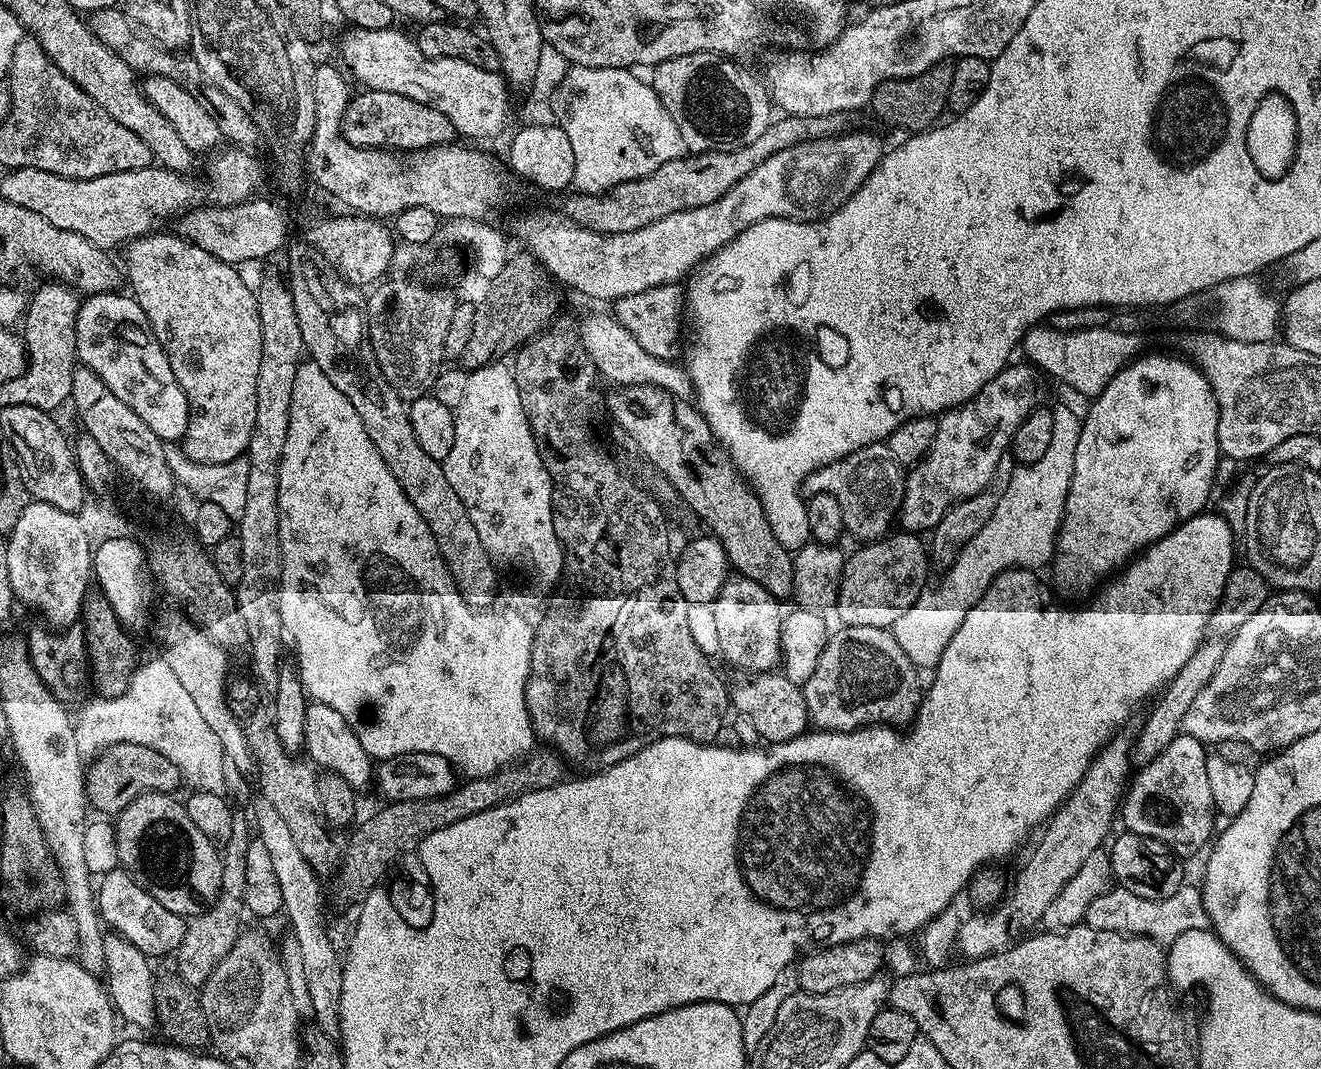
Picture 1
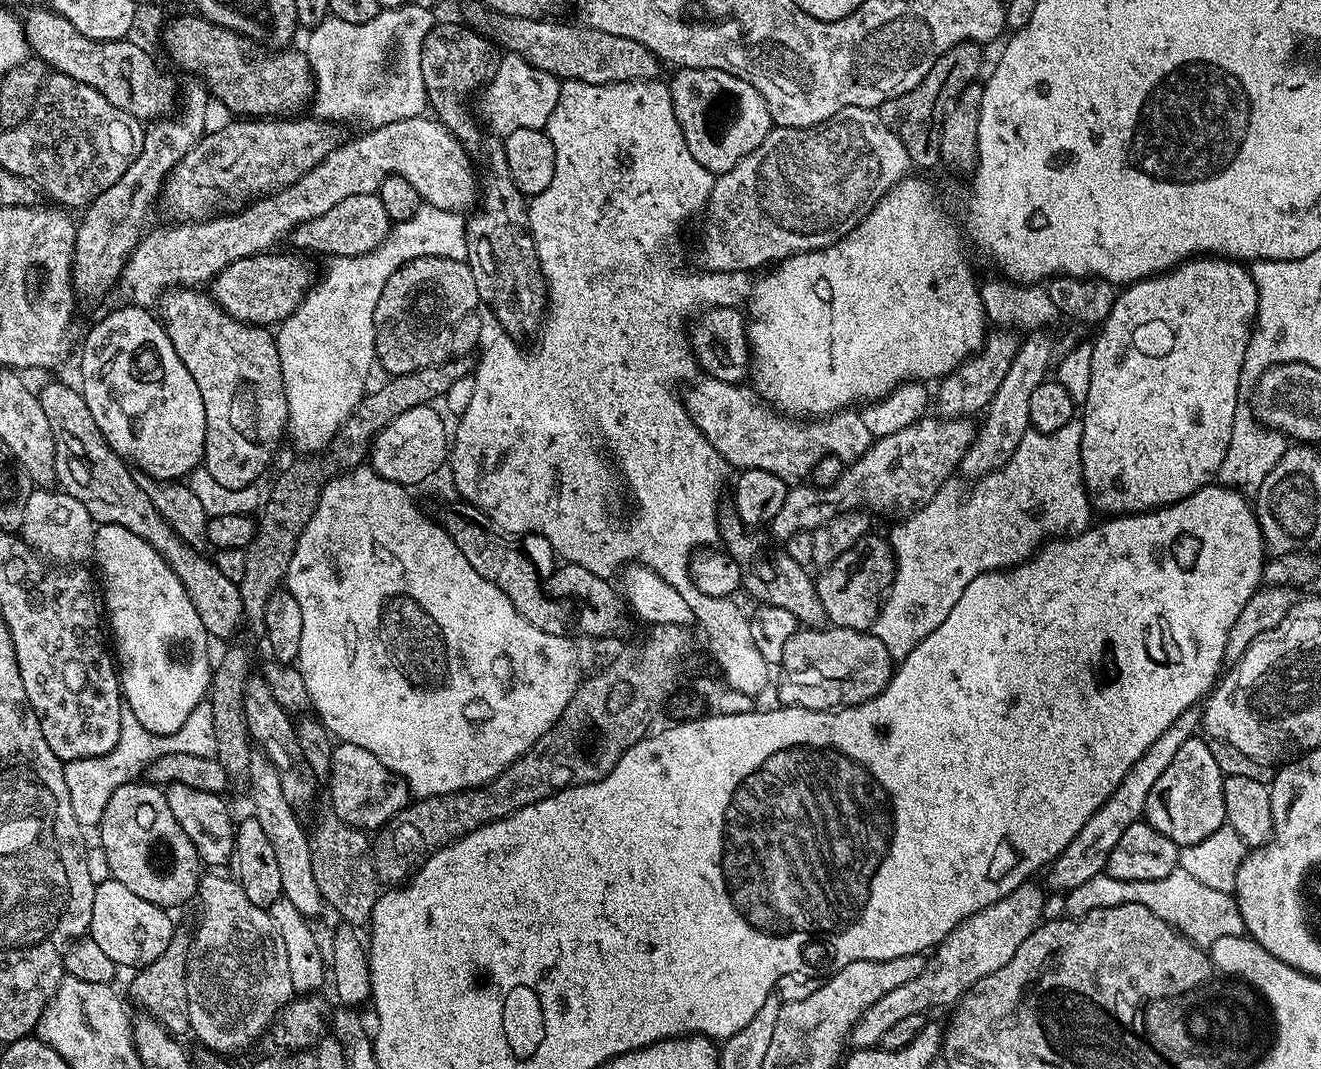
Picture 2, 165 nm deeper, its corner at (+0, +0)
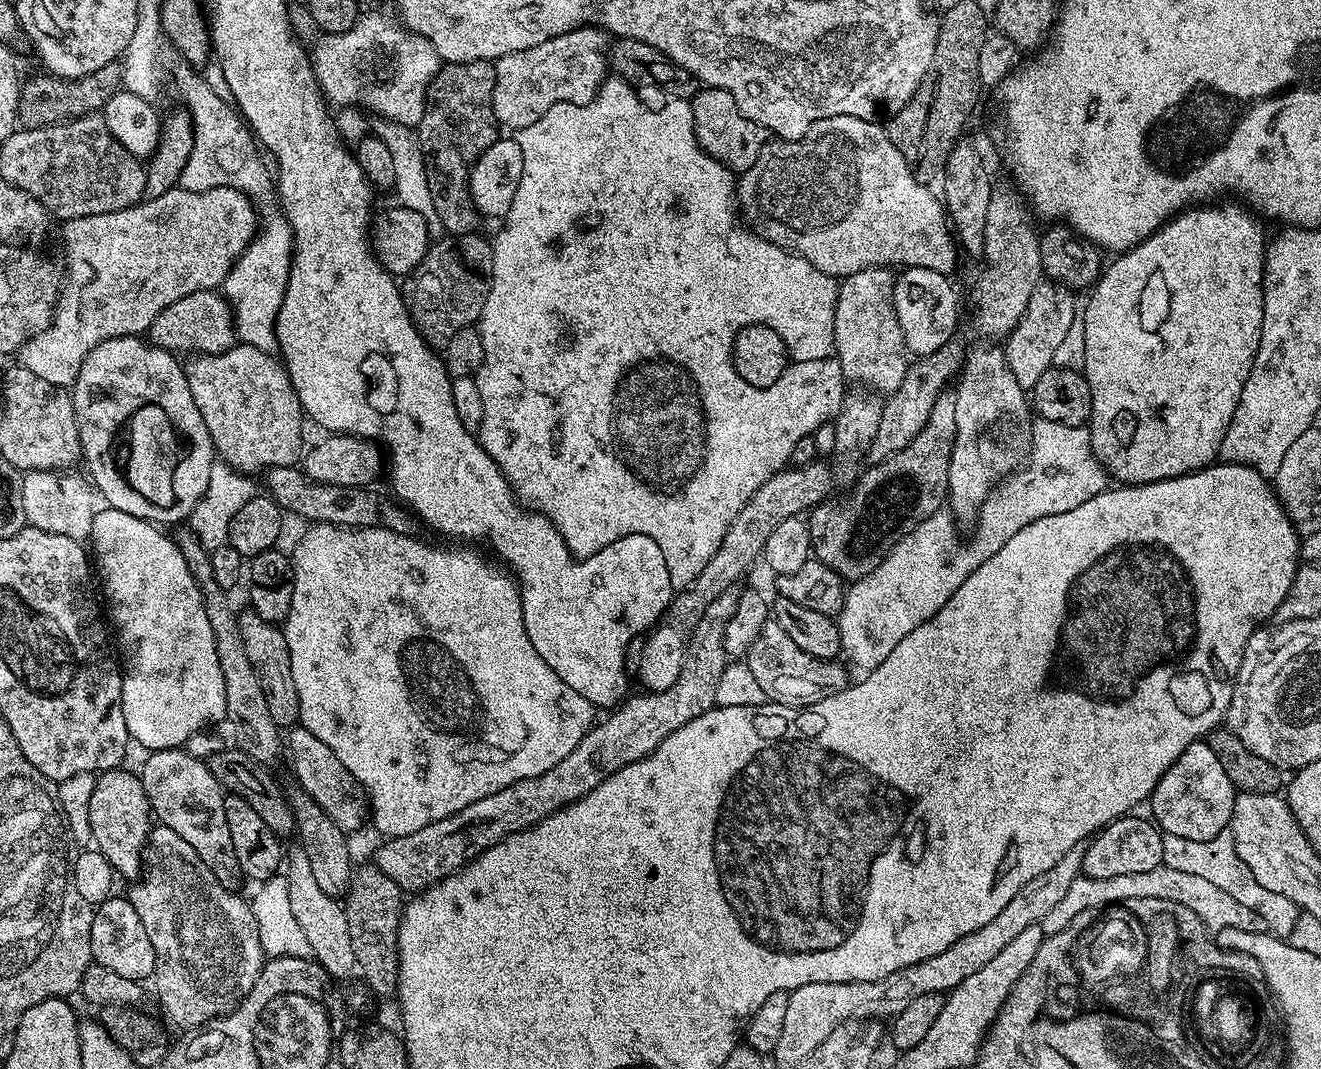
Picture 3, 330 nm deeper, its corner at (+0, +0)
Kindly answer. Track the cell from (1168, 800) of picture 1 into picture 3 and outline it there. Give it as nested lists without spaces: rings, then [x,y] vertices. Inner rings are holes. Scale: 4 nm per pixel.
[[[1194,742],[1162,774],[1158,786],[1150,797],[1151,819],[1161,833],[1178,838],[1209,840],[1225,831],[1232,823],[1232,811],[1238,793],[1236,787],[1226,778],[1222,762],[1214,755],[1214,750],[1206,742]]]

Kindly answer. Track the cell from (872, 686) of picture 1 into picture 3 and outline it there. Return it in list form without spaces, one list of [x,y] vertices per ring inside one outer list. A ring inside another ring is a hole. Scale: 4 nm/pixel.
[[[769,622],[762,626],[762,634],[754,642],[746,657],[748,669],[754,674],[758,686],[766,690],[769,701],[773,704],[790,704],[793,706],[807,706],[822,702],[822,698],[830,698],[848,687],[850,677],[849,669],[836,660],[819,660],[806,650],[798,650],[794,638],[782,630],[782,626]]]

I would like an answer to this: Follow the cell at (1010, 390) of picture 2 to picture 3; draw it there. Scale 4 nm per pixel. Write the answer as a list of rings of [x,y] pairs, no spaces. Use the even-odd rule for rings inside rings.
[[[1042,282],[1030,296],[1030,306],[1021,318],[1018,326],[1006,338],[1003,345],[1004,357],[1008,363],[1010,374],[1025,390],[1030,390],[1050,370],[1054,362],[1054,354],[1066,334],[1070,334],[1070,326],[1078,318],[1078,304],[1073,289],[1065,288],[1063,284]]]

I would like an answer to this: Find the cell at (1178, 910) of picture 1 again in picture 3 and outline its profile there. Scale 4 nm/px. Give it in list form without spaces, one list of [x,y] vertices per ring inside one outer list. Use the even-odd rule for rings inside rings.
[[[1159,867],[1154,870],[1145,870],[1143,874],[1118,874],[1118,878],[1090,878],[1080,875],[1070,890],[1046,914],[1042,925],[1049,931],[1055,931],[1068,925],[1076,916],[1082,916],[1086,910],[1095,908],[1107,909],[1109,906],[1120,906],[1125,902],[1131,902],[1138,898],[1162,898],[1166,902],[1178,902],[1178,906],[1186,906],[1186,910],[1194,910],[1198,918],[1213,933],[1219,934],[1225,928],[1230,930],[1246,930],[1247,932],[1267,932],[1268,927],[1259,914],[1249,910],[1243,902],[1238,902],[1231,894],[1218,890],[1206,878],[1197,878],[1195,874],[1185,874],[1183,870]]]

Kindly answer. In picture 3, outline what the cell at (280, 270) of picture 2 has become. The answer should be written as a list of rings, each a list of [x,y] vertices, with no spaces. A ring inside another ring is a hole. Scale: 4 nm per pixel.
[[[211,288],[186,294],[186,298],[170,302],[170,306],[166,306],[166,310],[162,310],[158,318],[154,318],[146,336],[157,348],[164,348],[173,354],[188,352],[187,354],[213,356],[226,351],[227,348],[236,347],[238,343],[233,305],[223,294]]]

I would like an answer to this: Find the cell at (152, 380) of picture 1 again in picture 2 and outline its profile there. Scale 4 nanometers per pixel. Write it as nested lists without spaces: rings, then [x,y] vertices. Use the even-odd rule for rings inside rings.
[[[123,306],[108,312],[88,332],[84,349],[80,352],[80,380],[78,387],[94,418],[94,426],[106,438],[106,442],[129,465],[135,466],[155,480],[180,482],[195,468],[201,467],[206,442],[206,406],[202,406],[202,394],[190,378],[190,370],[182,366],[178,350],[170,342],[163,323],[152,316],[147,307]]]

